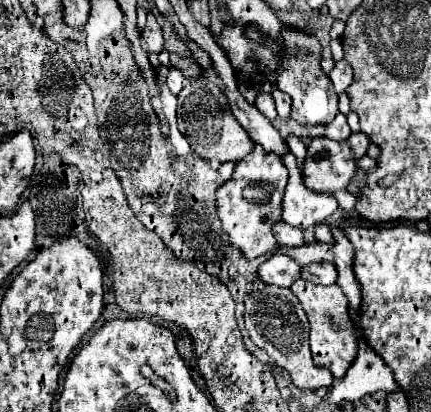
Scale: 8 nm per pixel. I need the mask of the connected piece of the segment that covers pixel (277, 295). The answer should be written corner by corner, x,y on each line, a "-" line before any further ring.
261,285
259,289
245,295
245,329
251,341
263,349
273,363
289,371
293,383
303,391
315,391
319,387
329,387
333,383
333,375
327,369
315,367
309,351
309,321
307,315
291,293
291,289
283,289
277,285

